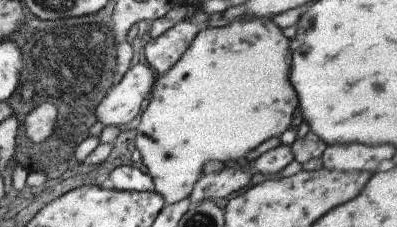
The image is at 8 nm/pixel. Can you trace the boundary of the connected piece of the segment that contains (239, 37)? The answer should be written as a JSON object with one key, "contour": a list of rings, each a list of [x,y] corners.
{"contour":[[[258,18],[243,21],[235,20],[232,24],[221,28],[209,27],[203,29],[192,40],[190,47],[170,70],[157,76],[154,87],[151,90],[153,97],[151,97],[146,110],[141,115],[140,123],[138,123],[135,146],[142,156],[140,163],[147,166],[147,172],[154,182],[154,190],[164,198],[165,205],[175,204],[190,196],[195,183],[203,176],[203,168],[208,160],[216,160],[223,164],[224,162],[231,162],[231,160],[239,160],[239,158],[245,157],[248,152],[257,148],[259,144],[265,142],[268,138],[281,136],[291,126],[293,112],[299,106],[297,94],[295,94],[295,90],[293,90],[293,86],[289,82],[289,68],[291,66],[289,40],[285,38],[283,31],[271,19]]]}

